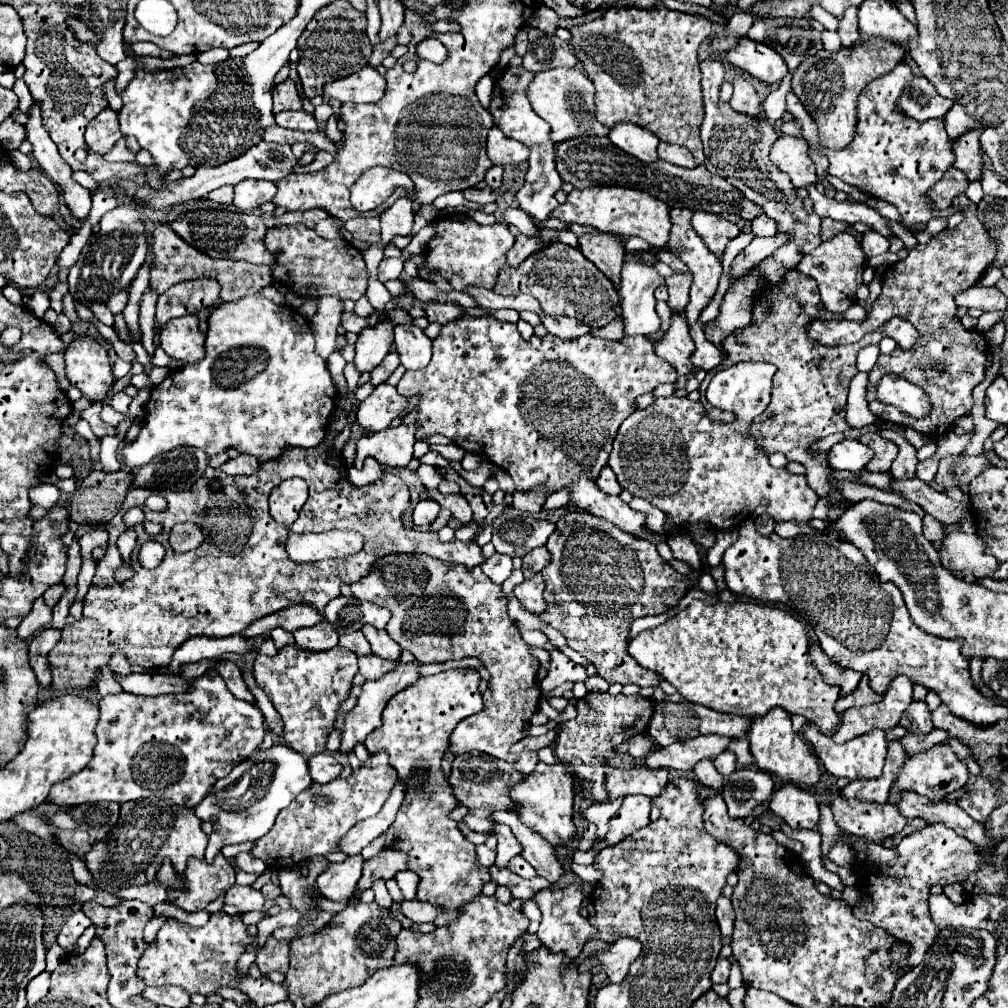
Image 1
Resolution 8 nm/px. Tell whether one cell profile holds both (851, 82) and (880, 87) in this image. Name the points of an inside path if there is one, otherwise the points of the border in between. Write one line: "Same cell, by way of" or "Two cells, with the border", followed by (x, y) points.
Two cells, with the border (853, 138), (857, 123), (856, 109), (859, 94), (867, 84), (893, 70), (904, 59)

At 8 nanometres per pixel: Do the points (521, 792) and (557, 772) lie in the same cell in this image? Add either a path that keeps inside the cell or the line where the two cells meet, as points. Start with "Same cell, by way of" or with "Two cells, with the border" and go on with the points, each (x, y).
Same cell, by way of (543, 794)

